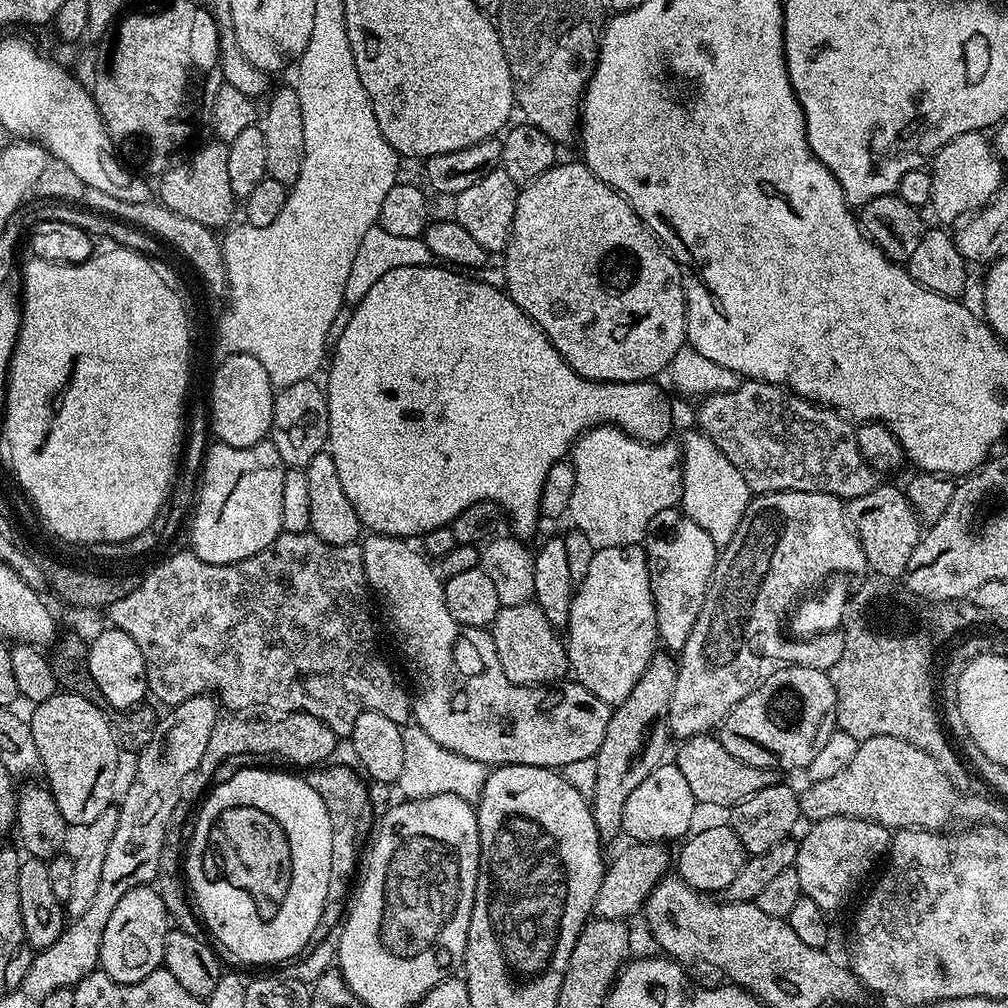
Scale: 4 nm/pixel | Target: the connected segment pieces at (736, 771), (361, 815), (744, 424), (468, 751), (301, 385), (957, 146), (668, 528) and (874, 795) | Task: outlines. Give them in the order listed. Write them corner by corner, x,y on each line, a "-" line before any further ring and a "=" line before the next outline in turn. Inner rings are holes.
715,735
689,736
681,744
684,745
677,750
674,763
682,770
682,778
690,785
690,794
694,794
697,805
709,804
712,808
731,810
750,798
750,794
758,794
758,790
766,790
766,786
777,783
778,776
773,769
750,766
734,758
=
336,763
317,766
311,769
306,776
308,784
314,786
314,790
318,790
318,794
322,794
322,802
326,802
326,810
330,814
332,845
330,846
328,904
332,906
347,894
348,883
351,880
353,883
358,872
358,861
361,859
362,849
374,828
374,813
368,797
368,784
365,777
355,767
353,767
354,769
347,768
344,764
=
749,379
740,382
732,392
714,393
703,397
699,404
700,409
696,412
696,420
700,423
697,424
699,431
708,436
710,442
714,442
722,450
722,454
726,454
726,458
730,458
730,462
734,462
734,466
738,466
742,478
746,478
746,486
754,494
765,492
821,492
822,494
837,496
840,500
847,502
858,498
862,494
870,494
870,490
878,487
878,473
868,465
866,458
862,458
862,450
858,450
857,425
843,412
836,411
835,408
825,408
823,404
816,404
813,400
808,400
804,396
797,396
795,392
787,387
778,384
767,384
764,380
=
369,533
361,548
364,551
364,573
368,576
371,591
388,603
388,620
400,639
400,648
408,659
408,668
416,683
412,702
414,723
426,730
434,742
446,746
446,750
489,766
525,764
564,770
572,762
595,757
605,738
611,705
602,702
575,680
543,686
510,682
506,670
502,670
502,662
498,662
498,650
494,650
491,631
466,626
450,614
444,580
433,561
412,544
415,543
407,542
403,537
=
315,379
294,382
294,386
286,386
279,389
275,393
272,402
272,430
270,439
278,450
282,462
288,468
307,468
310,458
314,458
314,454
325,451
328,443
328,398
325,389
321,385
319,388
316,383
=
983,131
958,134
953,140
942,145
930,161
930,171
930,208
936,211
937,218
941,220
937,221
944,226
952,223
955,225
961,218
980,211
1005,183
1005,169
996,159
991,139
=
674,507
662,510
662,514
654,517
642,547
648,553
659,643
668,650
682,650
686,638
690,638
690,630
694,630
694,622
698,622
698,614
702,614
702,602
706,602
710,578
716,569
716,543
698,522
694,522
694,518
=
875,736
874,738
866,738
859,741
854,758
845,765
840,772
836,773
832,778
826,778
825,781
814,781
807,785
808,789
800,792
800,814
805,821
815,822
825,820
826,818
834,818
835,816
862,816
865,820
875,820
878,824
885,824
890,830
899,830
901,828
931,828
933,830
944,826
947,820
968,820
964,822
991,822
997,826
1003,825
1004,812
996,804
991,804
984,796
964,796
961,789
956,788
951,780
948,779
946,773
941,769
940,763
934,758
930,758
930,754
926,754
922,750
918,750
918,746
910,746
910,742
906,742
902,738
890,738
889,736

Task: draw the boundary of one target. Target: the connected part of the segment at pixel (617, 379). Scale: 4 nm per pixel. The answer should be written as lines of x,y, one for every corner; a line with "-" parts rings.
558,162
517,191
512,237
502,253
502,259
504,259
504,280
508,283
506,285
508,297
544,331
548,341
556,347
558,354
562,354
566,363
587,380
609,380
615,384
652,380
660,371
663,373
669,367
678,350
686,344
688,314
684,298
684,274
680,265
672,257
672,253
661,245
656,235
640,221
636,211
628,205
628,199
610,186
606,186
606,182
596,177
583,162
577,164

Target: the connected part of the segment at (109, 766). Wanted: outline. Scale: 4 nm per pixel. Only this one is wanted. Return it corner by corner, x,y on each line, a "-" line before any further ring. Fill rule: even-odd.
63,690
35,705
31,711
30,723
34,746
38,746
42,776
52,791
54,802
58,802
58,810
62,810
62,818
66,818
69,826
94,822
98,814
114,804
112,791
116,788
122,749
113,721
104,717
105,709
97,701

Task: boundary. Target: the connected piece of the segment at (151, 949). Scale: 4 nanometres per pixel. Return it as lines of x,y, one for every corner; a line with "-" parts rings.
155,887
132,888
114,906
114,914
110,914
106,930
102,930
99,967
119,984
142,982
146,974
163,965
169,931
170,917

